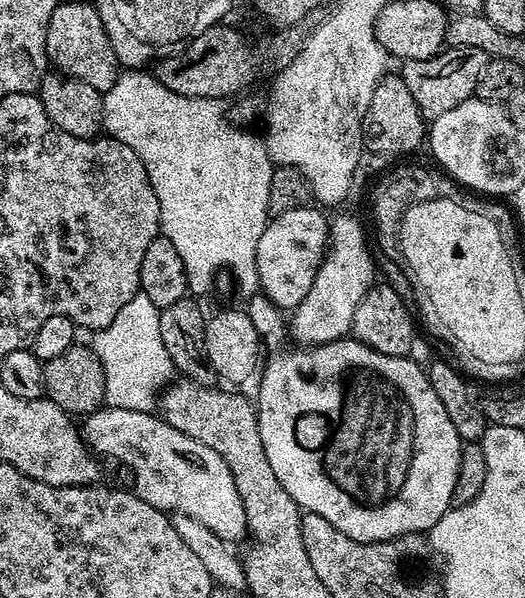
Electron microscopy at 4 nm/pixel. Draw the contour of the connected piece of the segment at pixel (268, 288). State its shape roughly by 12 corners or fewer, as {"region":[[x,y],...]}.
{"region":[[306,204],[270,217],[260,293],[292,311],[311,289],[329,222]]}

